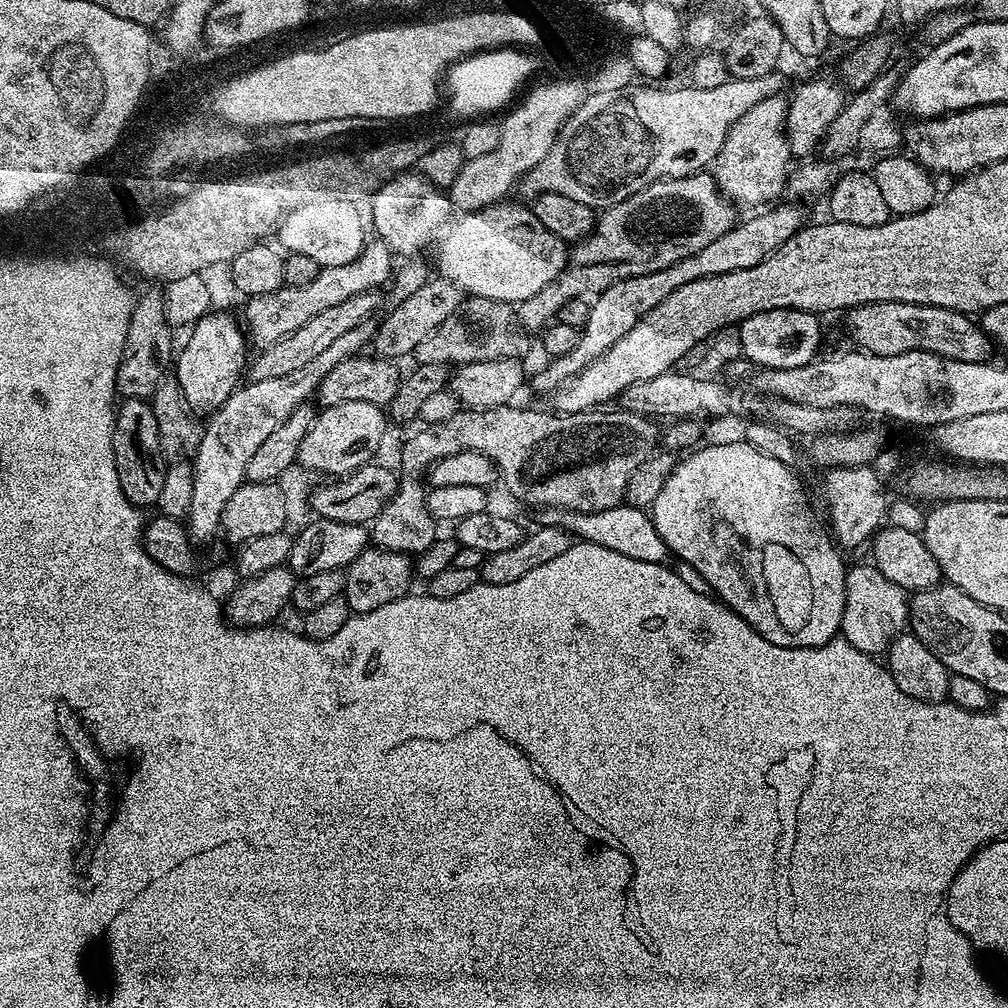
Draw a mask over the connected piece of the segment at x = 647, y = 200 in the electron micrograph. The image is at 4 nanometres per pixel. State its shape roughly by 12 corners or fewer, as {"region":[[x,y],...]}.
{"region":[[708,170],[599,213],[515,305],[543,333],[570,298],[698,254],[738,220]]}

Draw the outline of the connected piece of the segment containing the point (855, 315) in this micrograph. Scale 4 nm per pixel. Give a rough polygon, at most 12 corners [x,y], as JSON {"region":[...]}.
{"region":[[860,304],[857,349],[933,352],[975,364],[994,349],[971,315],[929,304]]}

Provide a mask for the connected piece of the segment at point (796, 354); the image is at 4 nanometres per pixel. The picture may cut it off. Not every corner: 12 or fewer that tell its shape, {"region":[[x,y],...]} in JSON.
{"region":[[793,308],[741,320],[743,359],[760,370],[813,363],[815,312]]}

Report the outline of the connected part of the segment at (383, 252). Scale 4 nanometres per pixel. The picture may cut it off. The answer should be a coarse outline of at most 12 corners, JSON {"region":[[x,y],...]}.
{"region":[[372,238],[309,285],[253,296],[242,324],[257,349],[314,314],[380,290],[394,253]]}

